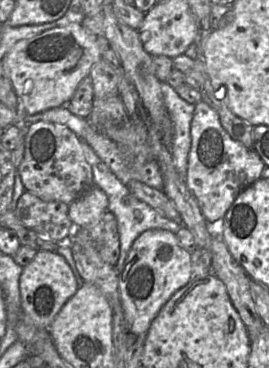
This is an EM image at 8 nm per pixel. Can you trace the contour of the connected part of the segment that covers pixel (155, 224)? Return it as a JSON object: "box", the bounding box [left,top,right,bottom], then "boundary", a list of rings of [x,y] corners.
{"box":[81,140,181,274],"boundary":[[[83,140],[81,145],[86,161],[89,163],[93,173],[93,185],[100,188],[105,192],[108,197],[108,211],[111,212],[117,221],[119,242],[120,242],[120,256],[118,262],[115,265],[115,270],[118,274],[122,271],[127,254],[133,244],[133,242],[147,230],[168,230],[172,233],[176,233],[181,226],[181,222],[171,220],[145,202],[137,199],[125,184],[123,184],[106,166],[106,164],[96,155],[93,149]]]}

